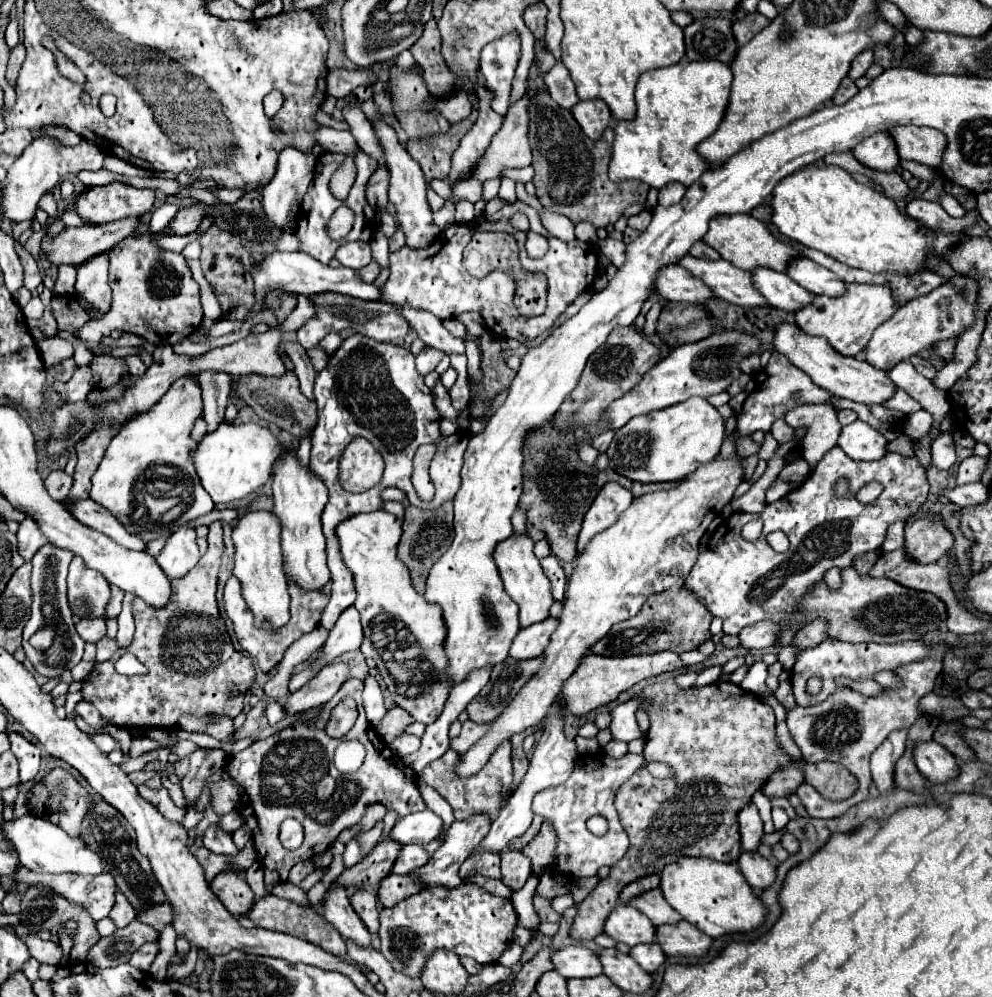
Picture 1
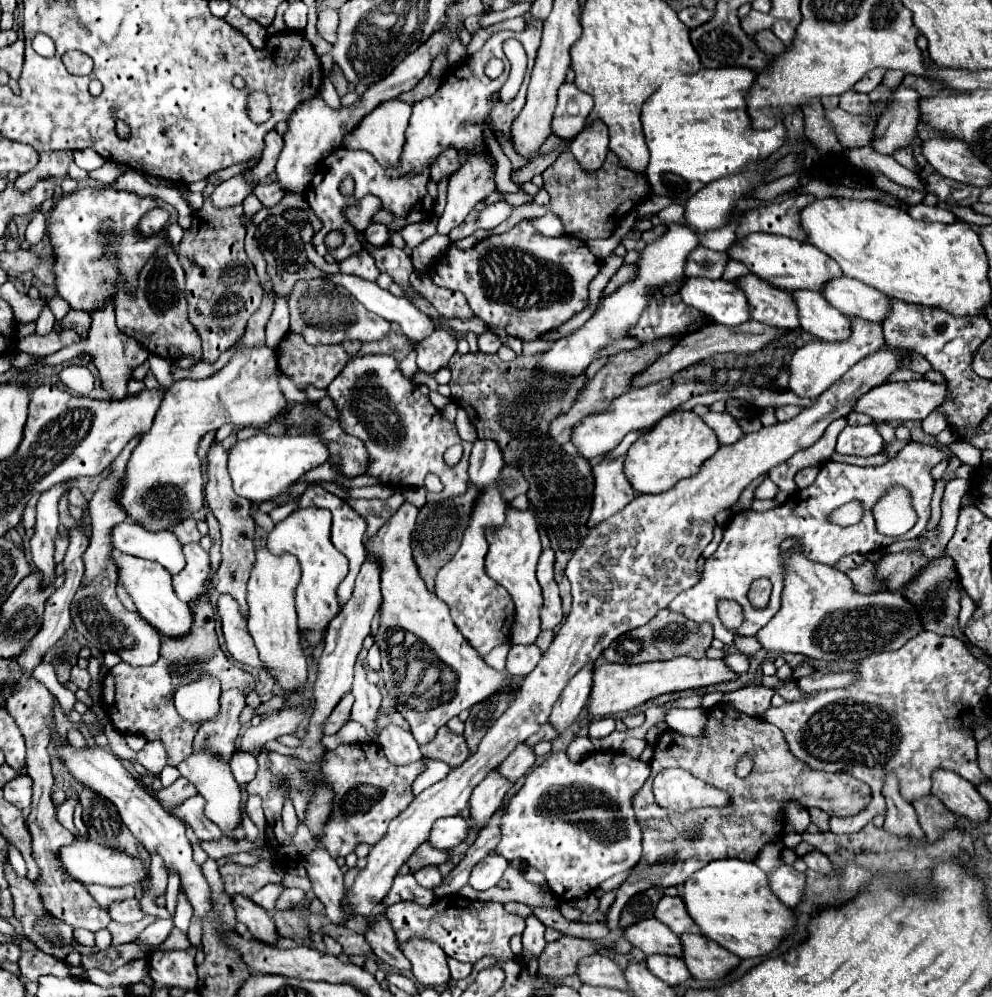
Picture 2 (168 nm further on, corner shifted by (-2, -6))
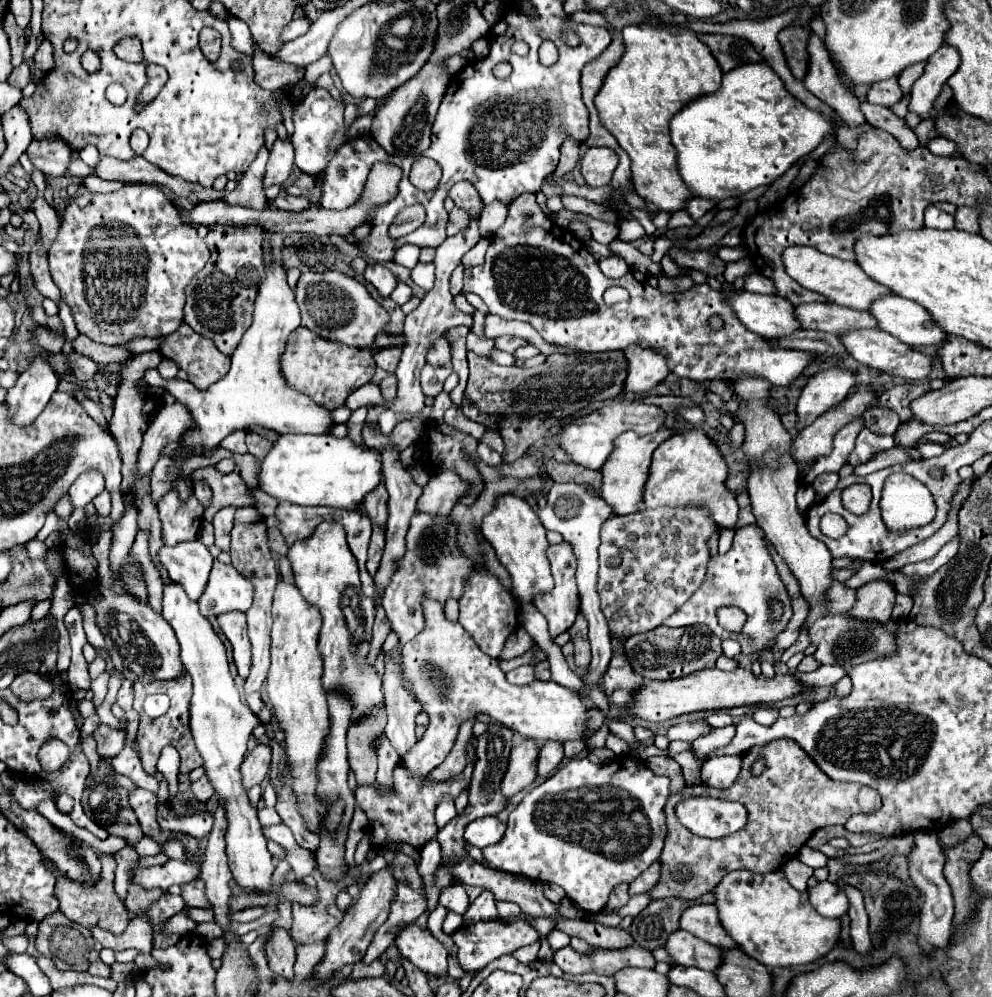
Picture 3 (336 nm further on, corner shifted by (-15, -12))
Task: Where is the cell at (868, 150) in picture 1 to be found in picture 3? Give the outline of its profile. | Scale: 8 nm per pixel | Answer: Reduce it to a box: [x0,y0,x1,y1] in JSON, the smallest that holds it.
[910,45,960,119]

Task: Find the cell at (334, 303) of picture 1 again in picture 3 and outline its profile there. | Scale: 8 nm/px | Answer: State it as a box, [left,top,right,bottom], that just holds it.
[296,271,388,347]

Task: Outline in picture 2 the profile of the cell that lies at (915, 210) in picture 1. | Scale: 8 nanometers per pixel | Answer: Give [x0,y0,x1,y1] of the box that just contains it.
[907,205,953,223]

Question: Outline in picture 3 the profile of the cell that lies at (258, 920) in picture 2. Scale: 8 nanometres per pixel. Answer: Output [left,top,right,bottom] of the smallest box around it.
[266,929,296,981]

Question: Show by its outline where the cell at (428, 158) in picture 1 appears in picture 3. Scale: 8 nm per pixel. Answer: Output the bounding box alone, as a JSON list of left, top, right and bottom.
[448,207,470,235]

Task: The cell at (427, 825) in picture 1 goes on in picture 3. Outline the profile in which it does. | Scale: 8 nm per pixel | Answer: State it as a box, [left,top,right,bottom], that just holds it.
[464,817,506,849]

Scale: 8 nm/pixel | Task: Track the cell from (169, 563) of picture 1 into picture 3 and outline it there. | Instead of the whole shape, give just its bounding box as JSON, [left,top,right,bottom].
[198,561,254,617]

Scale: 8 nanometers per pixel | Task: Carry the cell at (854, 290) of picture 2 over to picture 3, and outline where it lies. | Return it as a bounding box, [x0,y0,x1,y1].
[870,295,948,347]

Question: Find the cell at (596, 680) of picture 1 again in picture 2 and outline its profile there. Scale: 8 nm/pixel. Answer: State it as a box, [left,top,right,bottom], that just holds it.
[587,657,737,717]

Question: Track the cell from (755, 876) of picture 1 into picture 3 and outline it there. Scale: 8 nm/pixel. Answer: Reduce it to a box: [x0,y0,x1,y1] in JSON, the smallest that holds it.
[808,881,848,917]

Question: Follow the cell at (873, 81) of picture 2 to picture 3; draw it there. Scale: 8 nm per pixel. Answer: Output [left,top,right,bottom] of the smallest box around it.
[866,77,902,107]

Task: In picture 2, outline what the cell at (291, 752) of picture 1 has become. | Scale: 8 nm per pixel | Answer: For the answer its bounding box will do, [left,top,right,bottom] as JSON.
[247,743,423,863]

